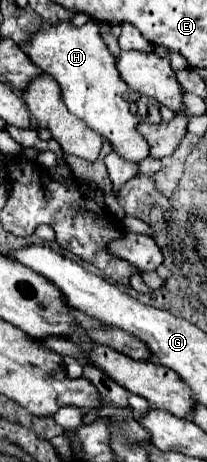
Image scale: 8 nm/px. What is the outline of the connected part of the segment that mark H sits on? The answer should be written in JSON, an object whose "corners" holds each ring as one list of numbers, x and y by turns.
{"corners":[[68,21,58,25,44,23,42,29,30,39,30,47,26,49,26,53,36,67,58,81,62,101,68,111,86,121,90,129,100,133,122,159,138,163,148,157,150,145,138,133,140,119,130,113,130,107,124,101,128,85,120,79,116,57,102,41,96,21,88,21,78,29,74,29]]}

